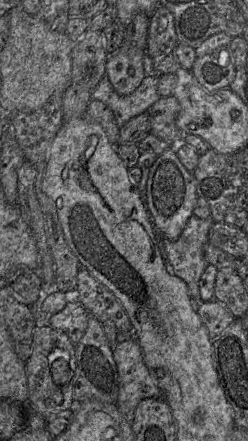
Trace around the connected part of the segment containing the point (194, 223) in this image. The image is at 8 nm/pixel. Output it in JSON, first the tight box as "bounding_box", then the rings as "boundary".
{"bounding_box":[149,214,214,306],"boundary":[[[150,214],[149,219],[157,234],[157,244],[167,267],[186,283],[194,306],[199,306],[202,302],[199,280],[208,265],[204,257],[204,246],[209,243],[208,233],[214,223],[213,219],[200,219],[192,215],[175,241],[163,238]]]}

